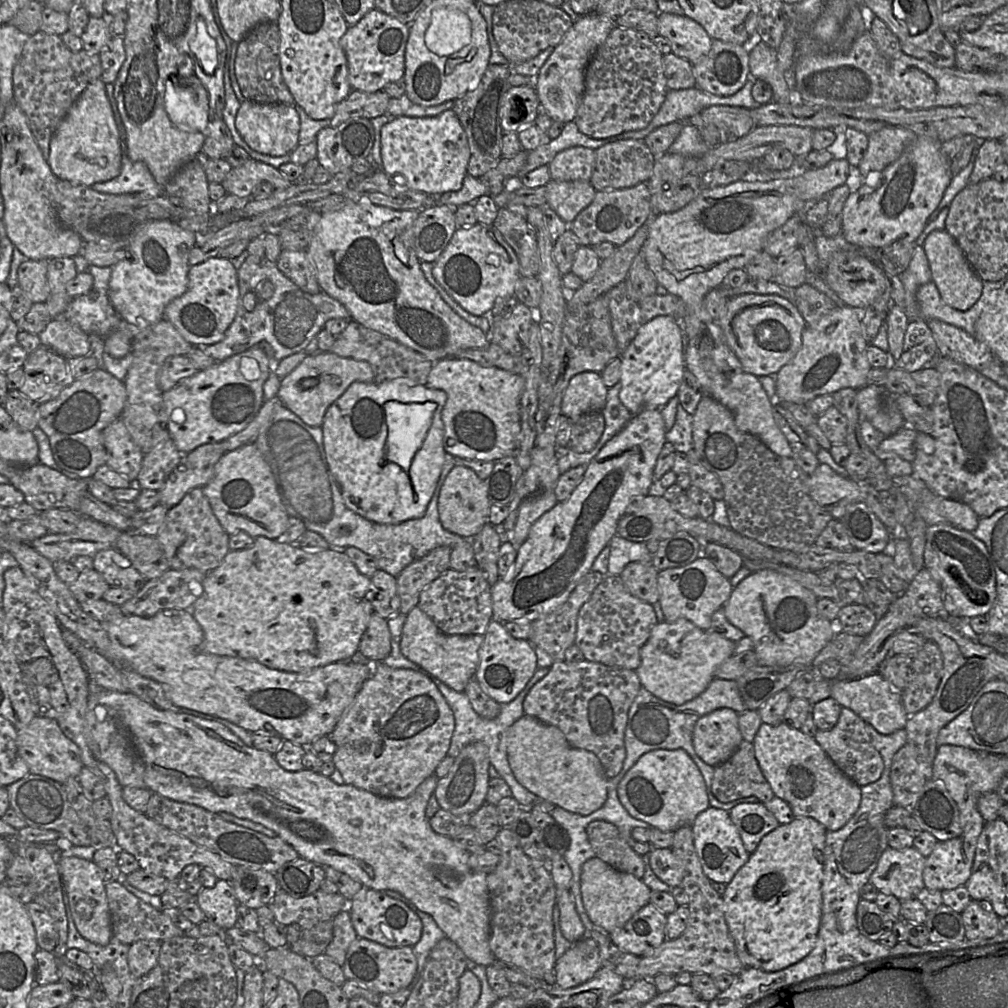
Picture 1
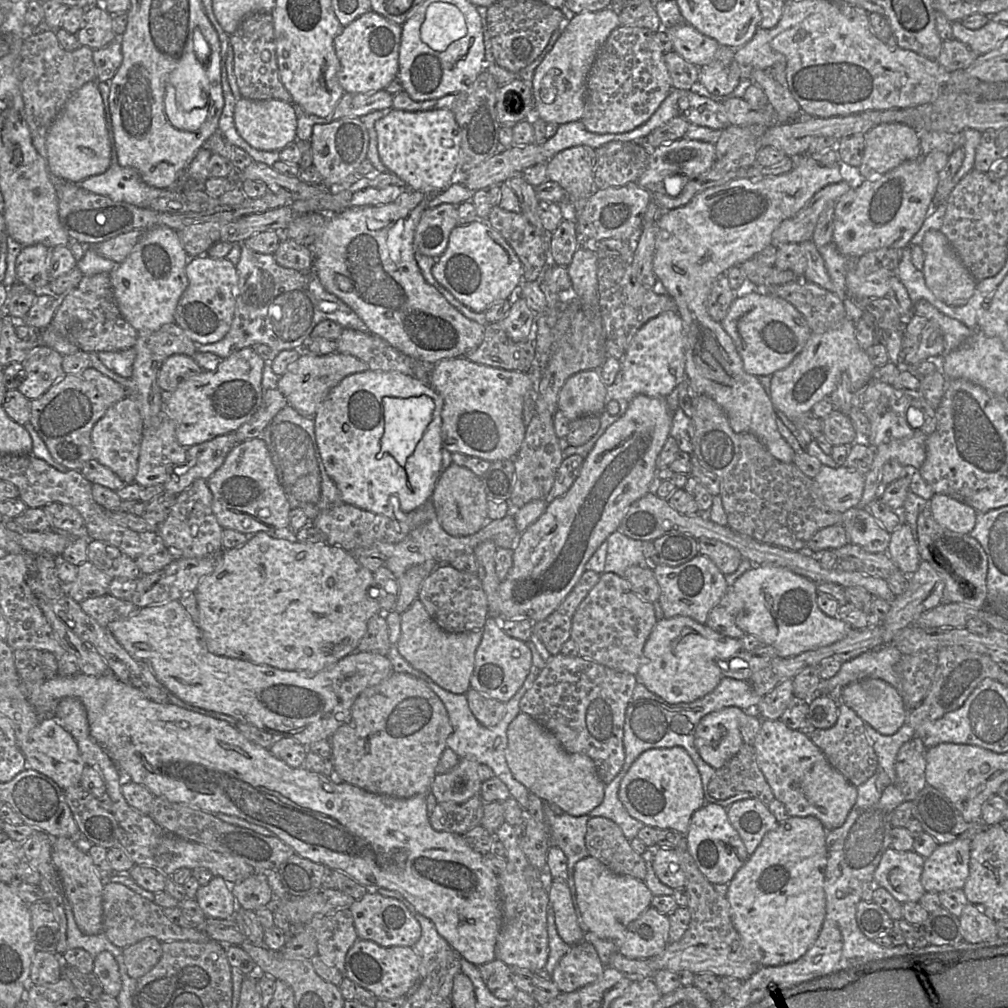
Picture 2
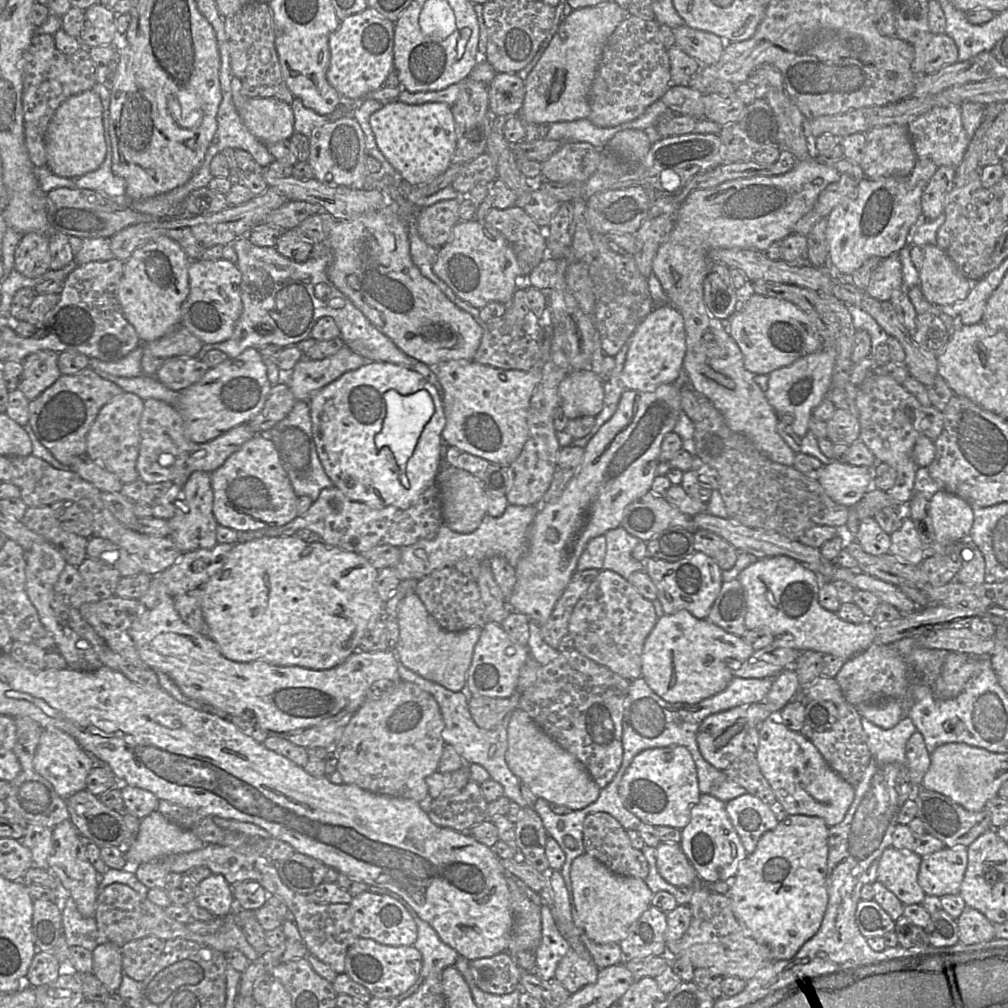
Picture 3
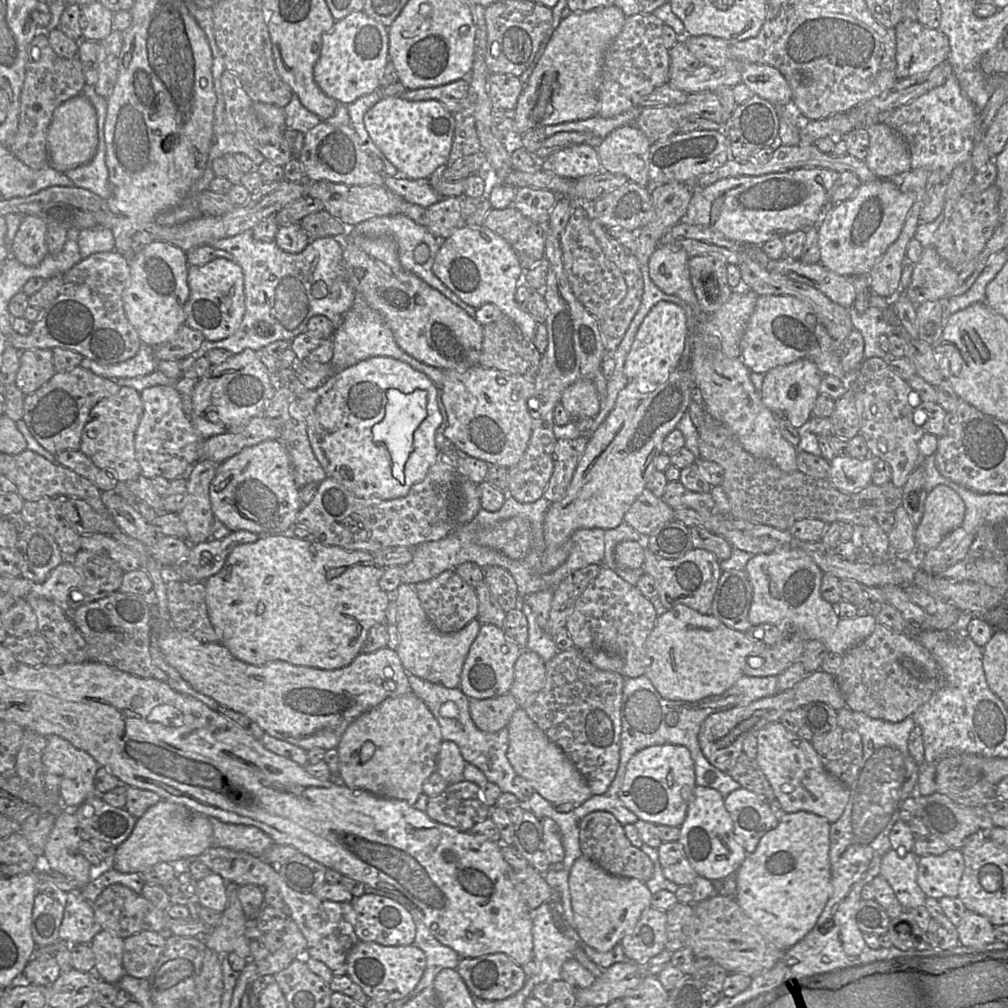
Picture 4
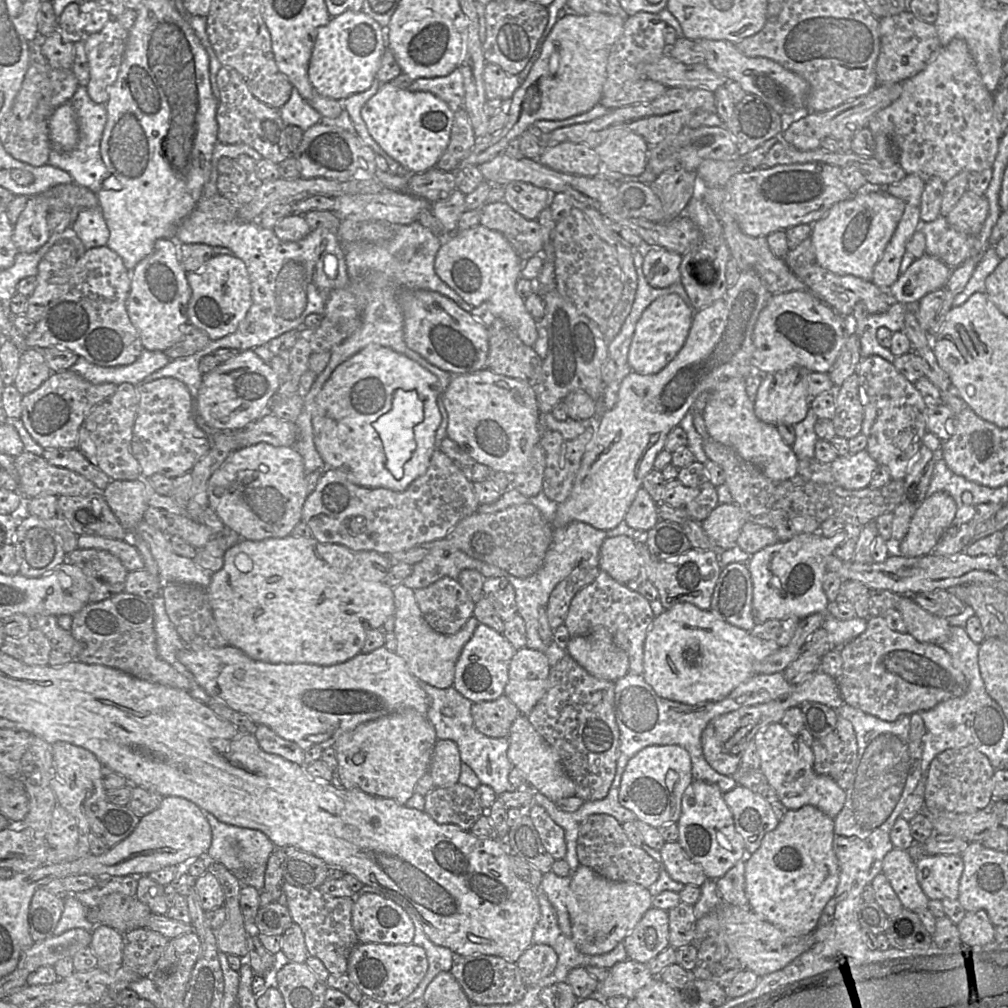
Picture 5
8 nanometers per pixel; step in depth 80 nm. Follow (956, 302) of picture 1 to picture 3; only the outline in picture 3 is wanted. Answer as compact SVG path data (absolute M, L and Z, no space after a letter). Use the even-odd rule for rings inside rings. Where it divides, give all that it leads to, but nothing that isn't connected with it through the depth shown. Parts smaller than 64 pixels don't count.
M936 244L923 248L923 263L918 270L919 287L925 299L934 305L953 304L965 299L971 291L973 282L966 278L952 260Z

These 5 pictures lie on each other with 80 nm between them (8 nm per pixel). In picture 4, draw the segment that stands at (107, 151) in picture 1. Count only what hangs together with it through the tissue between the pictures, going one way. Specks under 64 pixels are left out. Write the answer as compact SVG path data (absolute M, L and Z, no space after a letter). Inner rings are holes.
M82 94L60 104L53 112L47 131L47 152L49 165L58 172L89 163L98 149L97 114L91 102Z

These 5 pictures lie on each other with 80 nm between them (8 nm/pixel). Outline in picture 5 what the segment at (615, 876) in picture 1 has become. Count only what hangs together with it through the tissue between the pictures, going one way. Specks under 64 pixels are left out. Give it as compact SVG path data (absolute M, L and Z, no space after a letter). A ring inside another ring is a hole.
M579 865L570 883L566 906L577 949L587 955L612 951L653 907L650 891L636 883L611 881L591 868Z

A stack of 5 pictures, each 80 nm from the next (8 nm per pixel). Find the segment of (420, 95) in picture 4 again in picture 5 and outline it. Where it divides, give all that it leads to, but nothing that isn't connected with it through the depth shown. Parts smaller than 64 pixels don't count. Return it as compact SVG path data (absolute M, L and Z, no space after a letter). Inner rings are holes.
M459 68L446 76L413 80L408 90L434 94L442 99L453 113L464 107L465 91L463 76Z

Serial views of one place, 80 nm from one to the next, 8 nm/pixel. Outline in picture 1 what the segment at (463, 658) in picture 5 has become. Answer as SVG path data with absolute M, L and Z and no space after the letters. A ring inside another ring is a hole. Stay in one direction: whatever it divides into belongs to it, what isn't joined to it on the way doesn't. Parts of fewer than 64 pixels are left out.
M492 618L479 649L479 664L474 675L482 690L499 704L507 704L524 689L537 669L533 644L529 640L514 638L504 623Z

